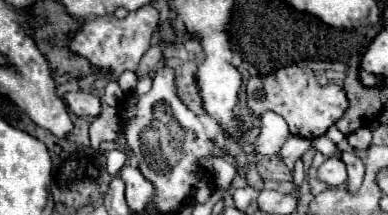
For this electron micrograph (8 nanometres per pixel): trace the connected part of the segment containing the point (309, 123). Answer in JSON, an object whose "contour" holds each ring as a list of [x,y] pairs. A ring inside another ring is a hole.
{"contour":[[[286,66],[286,68],[280,68],[280,70],[272,72],[272,74],[266,74],[266,76],[260,76],[260,74],[250,76],[250,80],[246,82],[246,104],[252,112],[252,116],[258,118],[258,120],[268,110],[280,114],[288,122],[288,128],[294,136],[308,138],[308,140],[314,140],[314,138],[322,136],[348,108],[346,94],[338,84],[328,84],[324,88],[324,86],[318,84],[318,80],[316,80],[316,76],[310,68],[300,68],[300,66]],[[276,74],[280,74],[284,78],[278,80]],[[256,88],[264,88],[264,92],[266,92],[264,100],[254,98],[252,92]]]}

